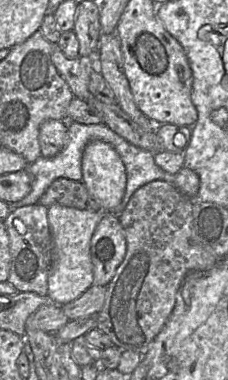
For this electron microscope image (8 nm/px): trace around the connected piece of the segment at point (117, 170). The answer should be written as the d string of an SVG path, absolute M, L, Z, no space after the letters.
M103 141L89 142L82 155L82 183L104 213L119 206L126 187L126 170L118 153Z

